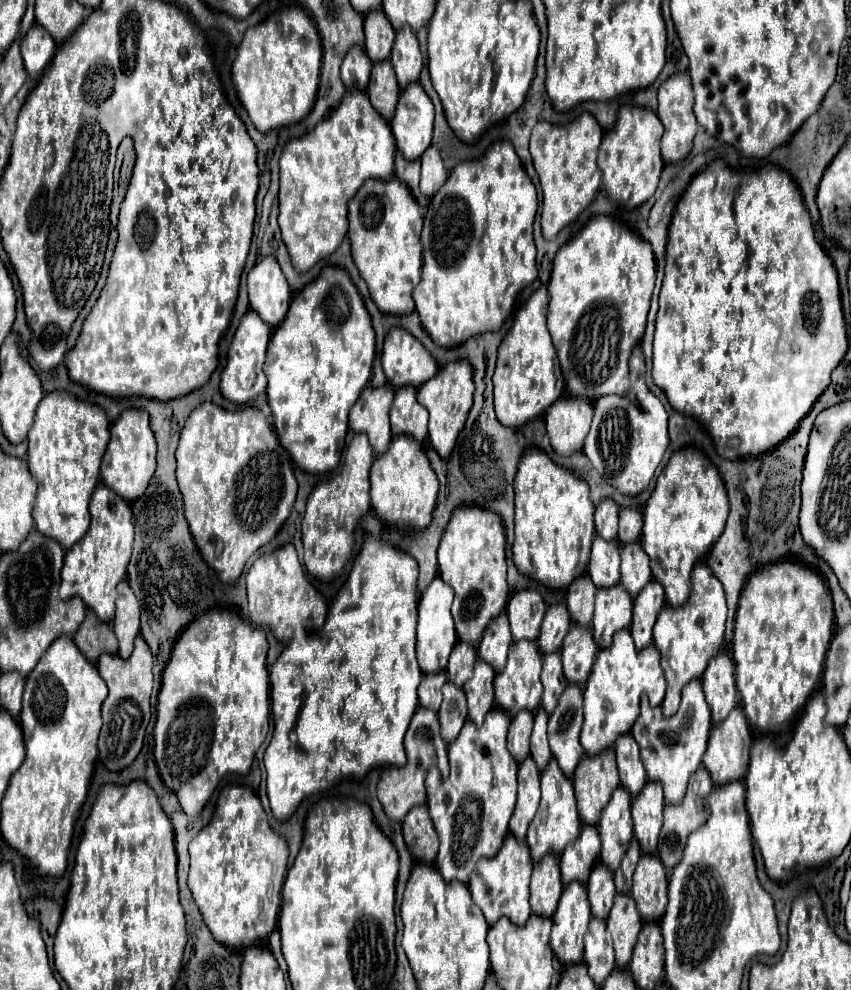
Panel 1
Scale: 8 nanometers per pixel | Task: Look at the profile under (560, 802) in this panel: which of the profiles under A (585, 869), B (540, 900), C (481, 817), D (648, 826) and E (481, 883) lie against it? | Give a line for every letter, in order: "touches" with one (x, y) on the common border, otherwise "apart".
A: touches (572, 840)
B: touches (547, 854)
C: apart
D: apart
E: touches (530, 851)

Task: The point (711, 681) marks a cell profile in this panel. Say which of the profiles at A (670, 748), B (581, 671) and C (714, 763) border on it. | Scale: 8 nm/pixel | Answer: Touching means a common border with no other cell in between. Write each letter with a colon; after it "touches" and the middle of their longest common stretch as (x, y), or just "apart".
A: touches (706, 701)
B: apart
C: touches (726, 716)

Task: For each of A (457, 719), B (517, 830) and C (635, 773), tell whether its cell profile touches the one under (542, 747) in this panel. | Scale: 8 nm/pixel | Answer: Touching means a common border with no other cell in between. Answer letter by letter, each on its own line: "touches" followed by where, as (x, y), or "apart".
A: apart
B: touches (535, 762)
C: apart

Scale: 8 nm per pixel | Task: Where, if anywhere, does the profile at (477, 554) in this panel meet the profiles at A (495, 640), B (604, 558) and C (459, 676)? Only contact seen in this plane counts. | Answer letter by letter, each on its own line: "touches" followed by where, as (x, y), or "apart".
A: touches (488, 624)
B: apart
C: touches (467, 641)

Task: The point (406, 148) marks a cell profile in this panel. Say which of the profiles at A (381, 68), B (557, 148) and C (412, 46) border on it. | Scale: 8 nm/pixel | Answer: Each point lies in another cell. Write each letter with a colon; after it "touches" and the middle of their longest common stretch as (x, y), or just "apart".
A: touches (396, 104)
B: apart
C: touches (409, 83)

